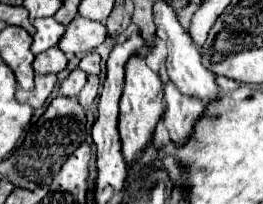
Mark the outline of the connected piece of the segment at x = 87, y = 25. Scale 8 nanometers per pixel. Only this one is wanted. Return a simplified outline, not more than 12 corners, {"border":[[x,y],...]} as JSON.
{"border":[[76,16],[60,40],[66,56],[98,48],[108,30]]}

